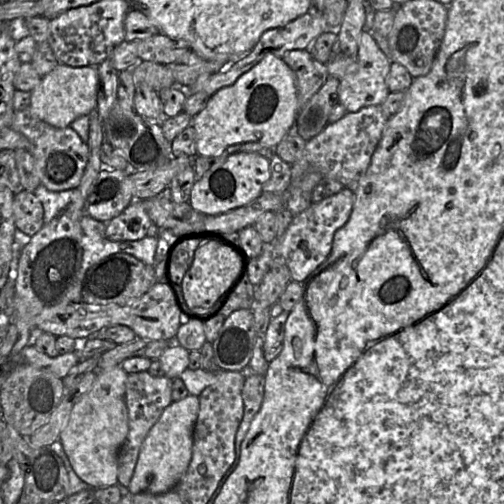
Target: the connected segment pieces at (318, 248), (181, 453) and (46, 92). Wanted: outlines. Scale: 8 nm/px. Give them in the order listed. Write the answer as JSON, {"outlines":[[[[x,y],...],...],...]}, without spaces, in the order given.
{"outlines":[[[[354,187],[341,191],[295,215],[282,238],[274,242],[274,253],[286,262],[292,281],[303,283],[307,277],[329,256],[337,230],[348,221],[354,204]]],[[[188,394],[184,399],[171,402],[162,412],[157,422],[149,430],[139,452],[133,476],[126,492],[135,495],[141,492],[163,494],[170,491],[185,473],[192,456],[193,430],[199,411],[199,396]]],[[[59,64],[43,76],[41,82],[31,92],[31,113],[54,127],[68,127],[77,118],[88,116],[97,108],[98,87],[97,67],[71,67]]]]}

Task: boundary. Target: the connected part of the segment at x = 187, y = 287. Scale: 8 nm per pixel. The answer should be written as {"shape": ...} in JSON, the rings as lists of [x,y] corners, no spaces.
{"shape":[[[217,241],[200,242],[191,268],[182,281],[184,301],[195,312],[208,312],[216,299],[229,287],[242,268],[240,256],[230,247]]]}

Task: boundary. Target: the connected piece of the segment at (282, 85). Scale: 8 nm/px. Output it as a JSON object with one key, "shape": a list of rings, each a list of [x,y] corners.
{"shape":[[[267,54],[234,84],[212,94],[204,109],[192,117],[197,156],[213,157],[230,145],[247,142],[274,149],[290,132],[298,113],[295,73],[283,59]]]}

